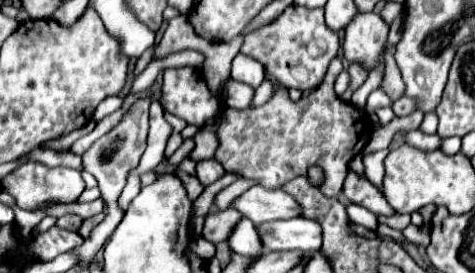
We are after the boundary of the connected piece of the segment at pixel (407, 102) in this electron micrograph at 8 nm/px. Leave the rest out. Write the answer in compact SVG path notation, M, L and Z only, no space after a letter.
M401 97L393 103L393 111L397 117L405 117L405 115L411 115L415 111L415 101L411 97Z

